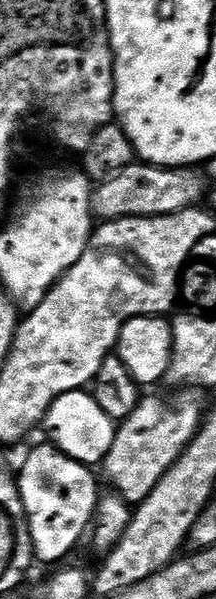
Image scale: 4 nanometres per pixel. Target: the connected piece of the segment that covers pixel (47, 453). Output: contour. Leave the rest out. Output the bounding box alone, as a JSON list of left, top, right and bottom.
[18,444,95,562]

